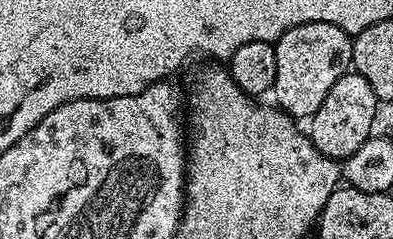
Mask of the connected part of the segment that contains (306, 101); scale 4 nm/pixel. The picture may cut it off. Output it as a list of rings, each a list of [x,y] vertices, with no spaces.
[[[328,23],[297,25],[275,40],[277,77],[273,96],[278,110],[286,111],[296,121],[310,120],[311,115],[321,109],[325,93],[333,89],[342,75],[352,70],[351,41],[352,36],[346,35],[337,25]]]

